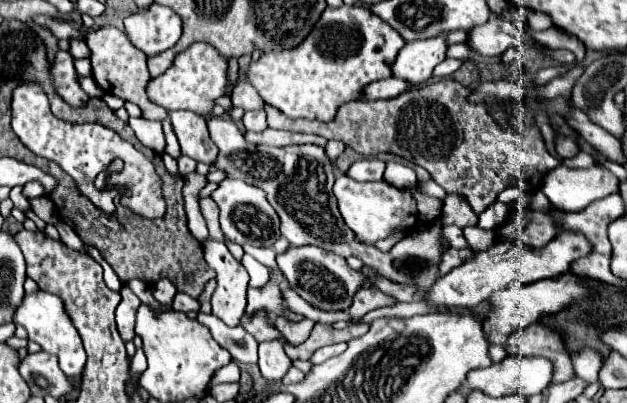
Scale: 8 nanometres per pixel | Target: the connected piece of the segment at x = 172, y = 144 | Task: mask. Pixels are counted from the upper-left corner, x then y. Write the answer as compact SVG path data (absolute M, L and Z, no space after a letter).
M163 122L163 134L165 134L165 150L163 154L169 154L171 158L179 158L181 156L181 148L177 144L177 138L175 138L175 132L171 130L171 122Z

